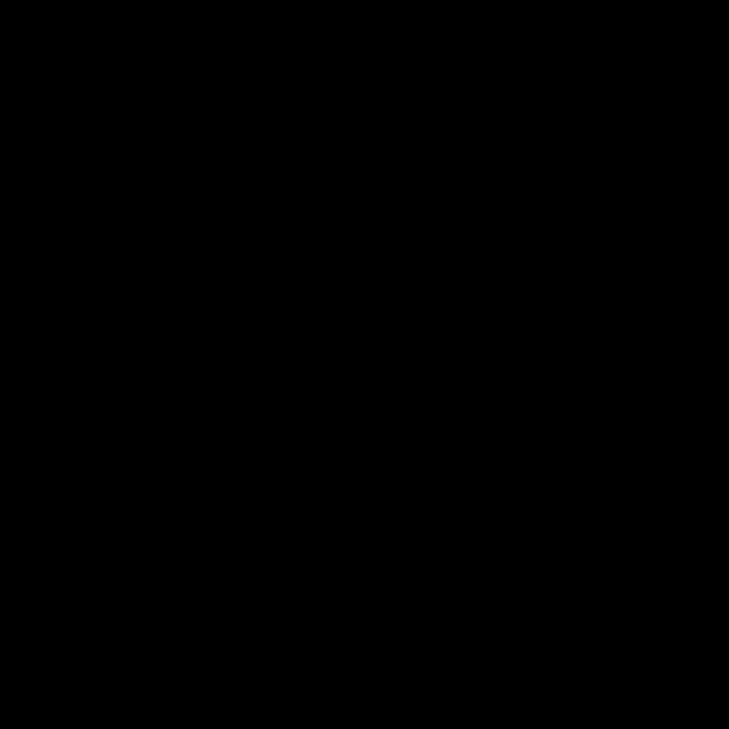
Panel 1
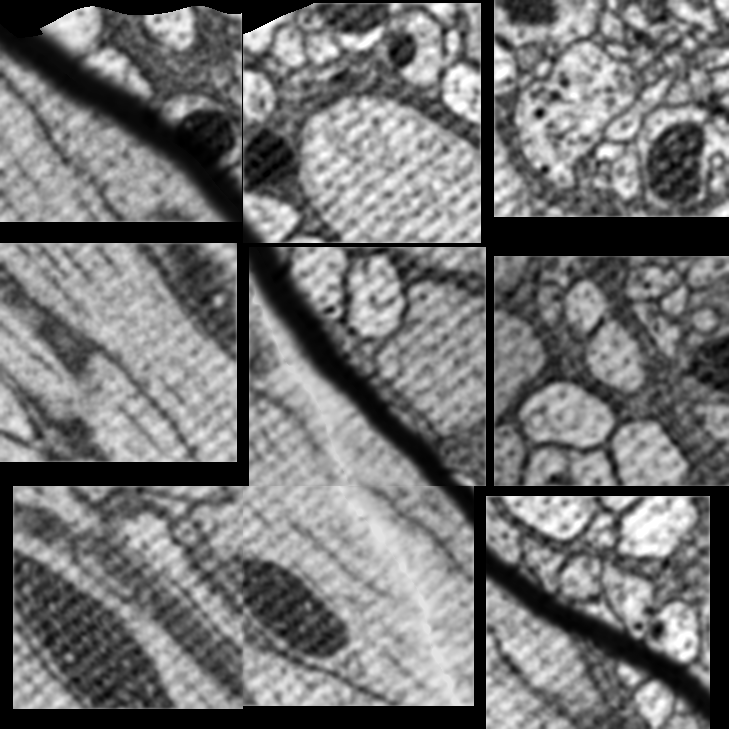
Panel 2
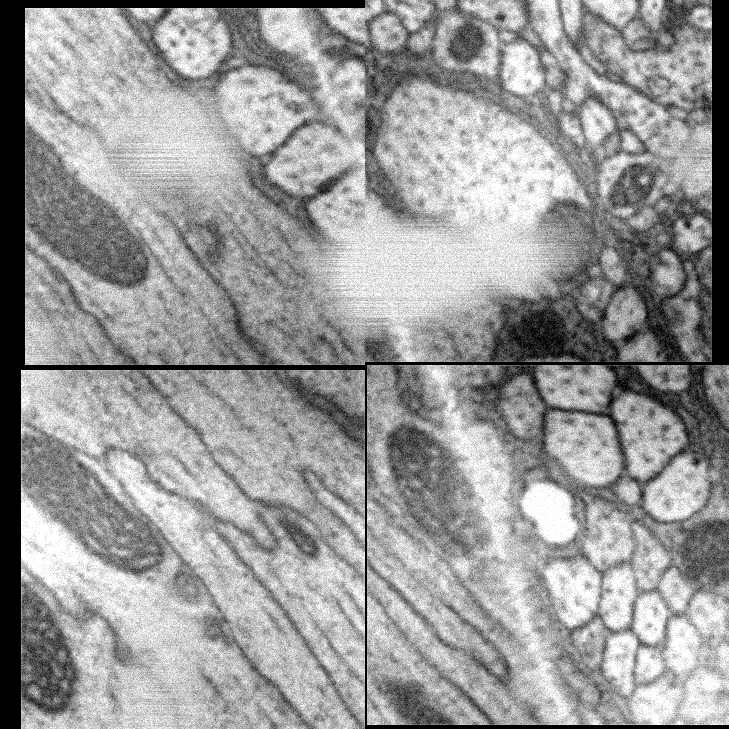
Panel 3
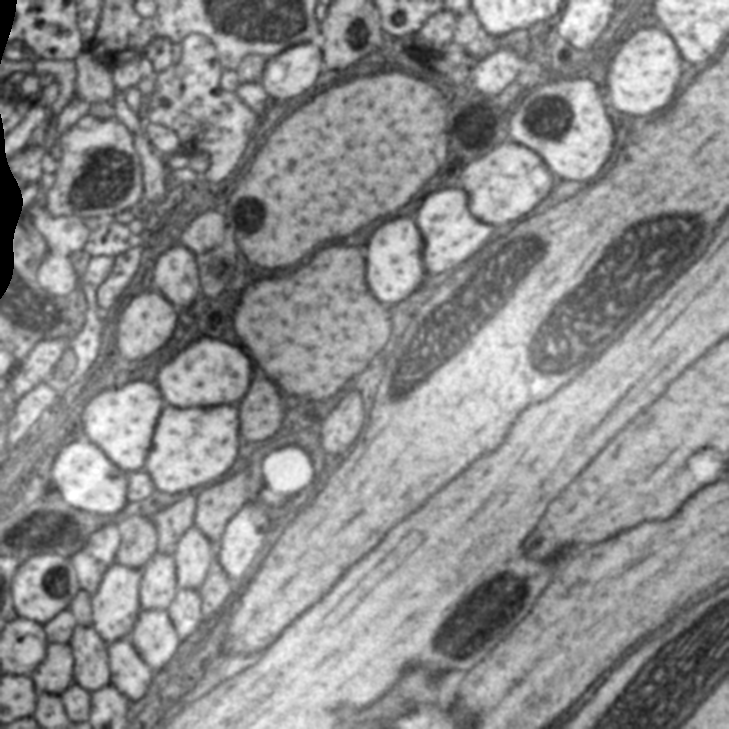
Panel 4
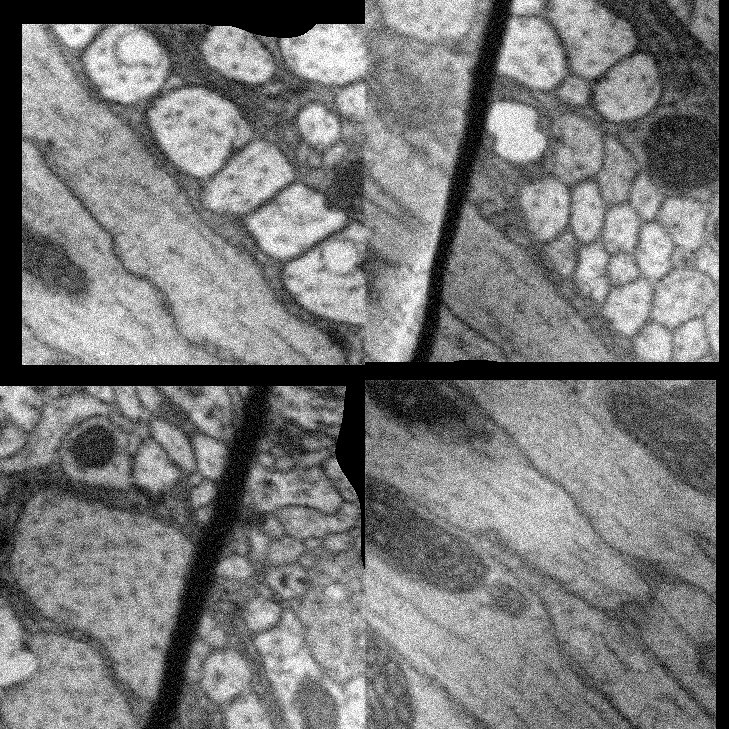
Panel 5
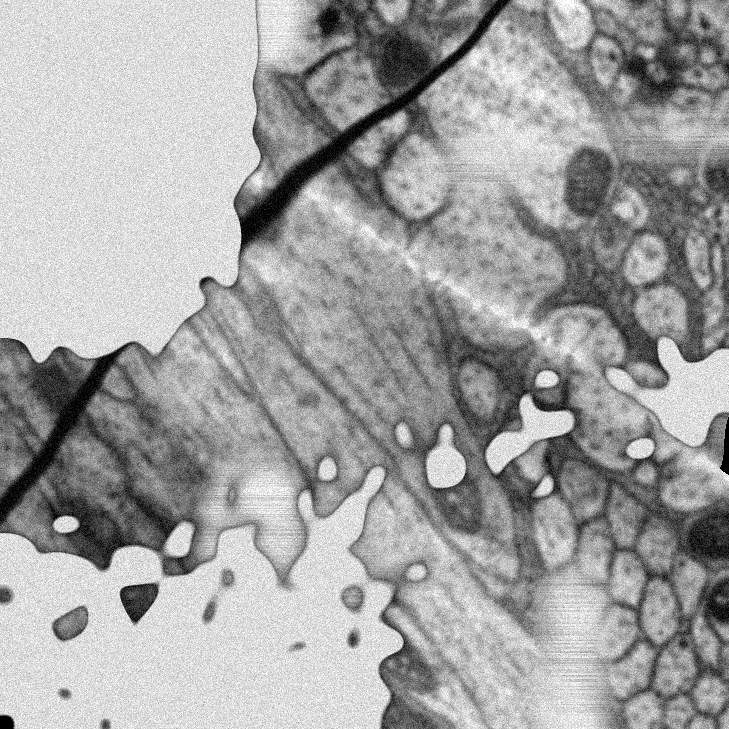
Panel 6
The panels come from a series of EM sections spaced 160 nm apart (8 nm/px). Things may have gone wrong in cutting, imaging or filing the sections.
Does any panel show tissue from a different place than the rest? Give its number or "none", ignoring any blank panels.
none

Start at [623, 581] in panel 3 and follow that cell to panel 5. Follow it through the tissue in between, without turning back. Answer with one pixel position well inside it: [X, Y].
[588, 204]

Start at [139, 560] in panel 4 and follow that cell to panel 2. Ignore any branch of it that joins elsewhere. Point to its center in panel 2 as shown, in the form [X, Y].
[581, 580]

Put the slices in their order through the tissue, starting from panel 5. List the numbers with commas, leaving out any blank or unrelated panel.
5, 3, 6, 4, 2

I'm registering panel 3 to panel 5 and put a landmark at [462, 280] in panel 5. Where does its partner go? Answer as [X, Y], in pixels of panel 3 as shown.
[502, 694]

